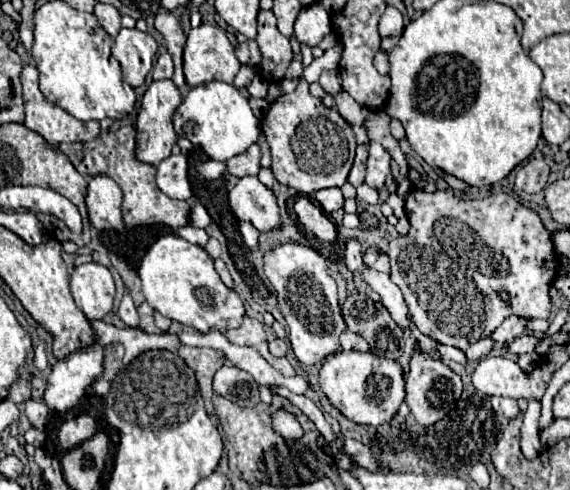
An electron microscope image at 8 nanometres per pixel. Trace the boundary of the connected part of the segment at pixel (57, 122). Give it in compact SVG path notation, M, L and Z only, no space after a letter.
M25 66L23 72L21 72L21 84L23 84L23 100L25 100L25 126L37 134L41 134L51 146L57 146L61 142L89 142L93 140L101 126L97 120L89 120L89 122L81 122L77 120L75 116L71 116L69 112L65 112L63 108L55 106L55 104L49 104L45 100L45 96L39 92L39 86L37 86L37 80L39 80L39 72L35 66Z

